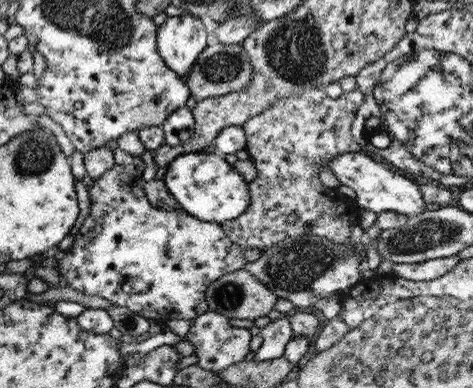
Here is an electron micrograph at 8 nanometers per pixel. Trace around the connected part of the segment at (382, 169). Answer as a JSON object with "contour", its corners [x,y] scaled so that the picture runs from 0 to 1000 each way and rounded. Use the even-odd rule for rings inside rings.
{"contour":[[[755,389],[751,394],[719,394],[717,399],[702,405],[698,415],[689,415],[685,425],[677,425],[677,438],[683,428],[693,430],[704,443],[704,451],[721,477],[734,479],[748,492],[753,528],[761,539],[789,544],[793,552],[812,544],[833,544],[835,549],[850,549],[860,559],[884,557],[890,546],[899,544],[899,523],[888,495],[886,472],[850,451],[833,436],[827,436],[818,425],[793,418],[776,399],[776,394]]]}

